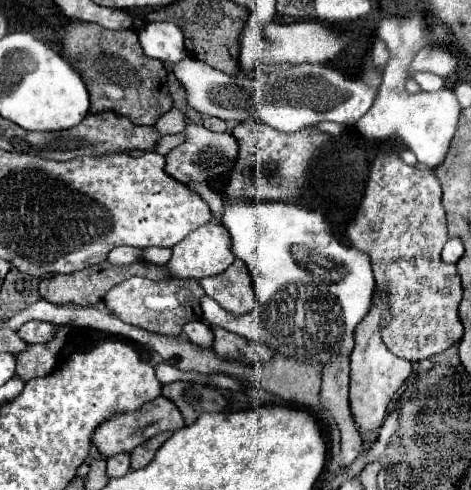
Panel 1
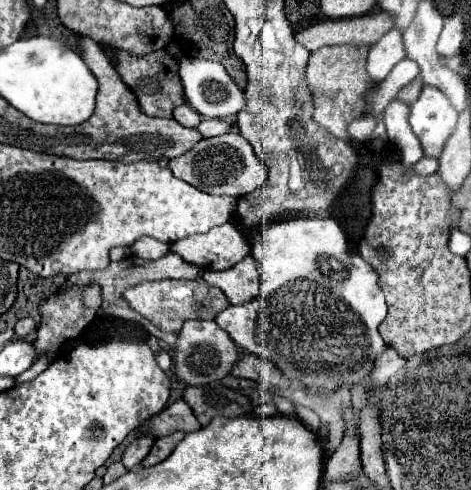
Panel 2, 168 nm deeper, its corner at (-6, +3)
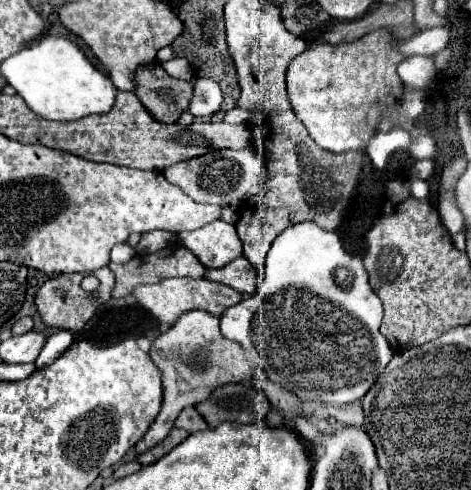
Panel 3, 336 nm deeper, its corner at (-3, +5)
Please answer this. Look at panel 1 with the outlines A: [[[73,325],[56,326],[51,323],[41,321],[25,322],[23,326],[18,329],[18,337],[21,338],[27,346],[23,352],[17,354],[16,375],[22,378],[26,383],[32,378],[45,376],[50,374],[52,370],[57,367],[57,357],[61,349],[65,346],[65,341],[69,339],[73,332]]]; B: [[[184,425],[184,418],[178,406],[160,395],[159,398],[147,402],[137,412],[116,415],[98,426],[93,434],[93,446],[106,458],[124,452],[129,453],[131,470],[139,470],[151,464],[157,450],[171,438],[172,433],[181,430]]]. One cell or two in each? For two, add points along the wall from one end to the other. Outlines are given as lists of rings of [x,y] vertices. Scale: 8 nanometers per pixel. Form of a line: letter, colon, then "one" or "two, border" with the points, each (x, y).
A: two, border (56, 326), (49, 340), (27, 344)
B: two, border (171, 433), (167, 431), (158, 433), (135, 447), (129, 453)

